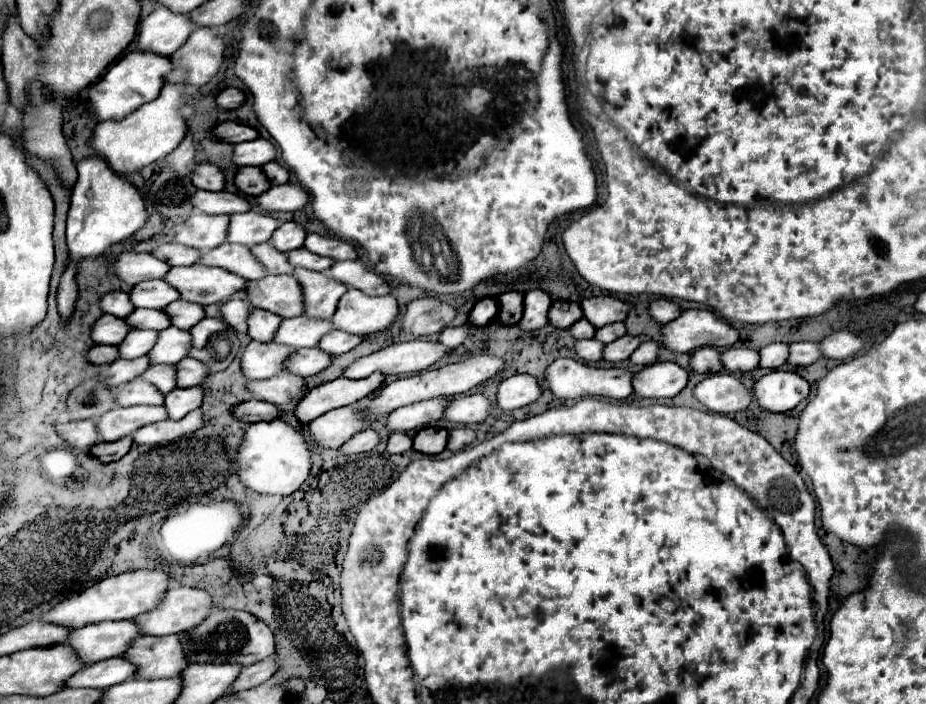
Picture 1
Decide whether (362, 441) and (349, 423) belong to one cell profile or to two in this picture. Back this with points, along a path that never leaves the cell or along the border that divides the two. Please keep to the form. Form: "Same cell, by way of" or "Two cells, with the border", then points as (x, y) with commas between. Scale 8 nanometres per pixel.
Two cells, with the border (337, 450), (347, 440), (349, 440), (349, 438), (352, 438), (355, 434), (357, 434), (357, 432), (362, 432), (363, 430), (366, 430), (368, 427)

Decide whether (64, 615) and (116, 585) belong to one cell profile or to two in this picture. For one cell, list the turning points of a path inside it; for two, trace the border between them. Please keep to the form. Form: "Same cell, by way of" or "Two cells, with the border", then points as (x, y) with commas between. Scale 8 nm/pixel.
Same cell, by way of (71, 613)

